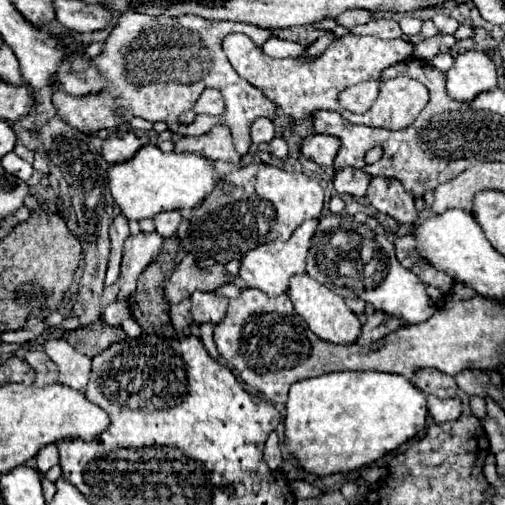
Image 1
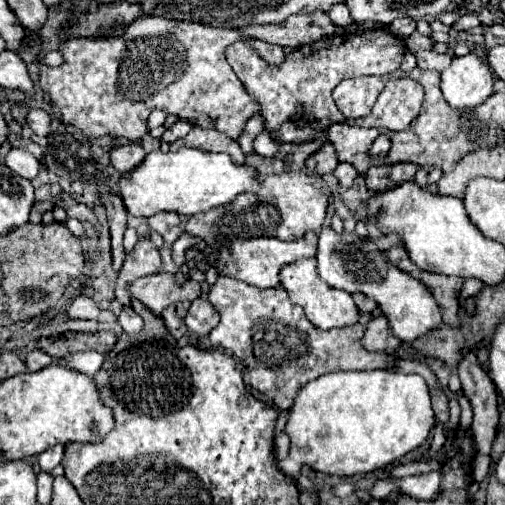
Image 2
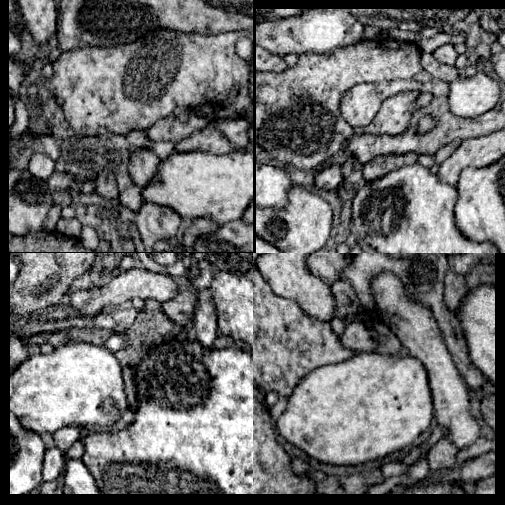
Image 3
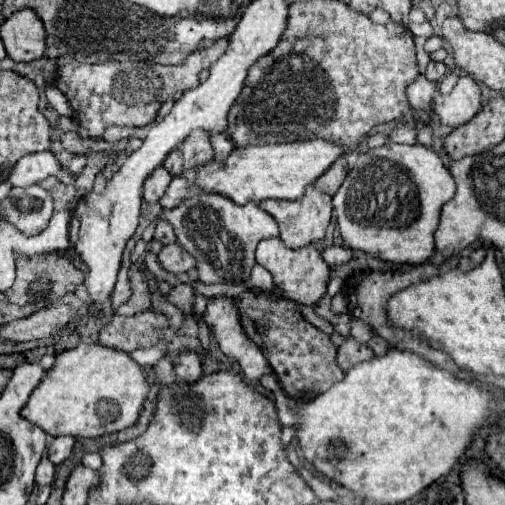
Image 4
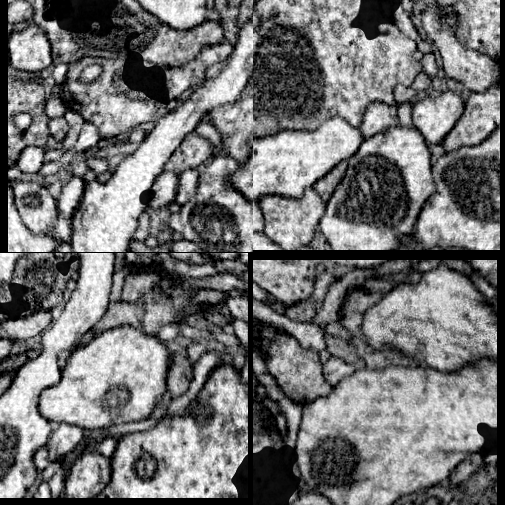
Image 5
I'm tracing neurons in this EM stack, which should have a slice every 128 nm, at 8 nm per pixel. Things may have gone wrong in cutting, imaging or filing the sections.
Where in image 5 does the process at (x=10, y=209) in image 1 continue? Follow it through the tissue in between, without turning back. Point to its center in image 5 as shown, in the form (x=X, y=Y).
(x=37, y=207)

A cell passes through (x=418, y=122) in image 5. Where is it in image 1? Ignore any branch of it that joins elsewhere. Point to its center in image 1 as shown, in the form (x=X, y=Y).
(x=474, y=72)

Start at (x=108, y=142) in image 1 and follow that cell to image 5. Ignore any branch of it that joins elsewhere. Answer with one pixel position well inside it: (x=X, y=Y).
(x=164, y=189)

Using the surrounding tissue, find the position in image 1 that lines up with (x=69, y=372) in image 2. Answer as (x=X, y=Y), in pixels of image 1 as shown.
(x=74, y=374)

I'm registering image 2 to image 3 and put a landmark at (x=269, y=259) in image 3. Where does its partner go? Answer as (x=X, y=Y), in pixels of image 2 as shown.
(x=281, y=265)

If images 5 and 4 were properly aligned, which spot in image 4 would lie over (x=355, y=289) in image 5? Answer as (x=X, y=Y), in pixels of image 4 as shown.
(x=367, y=278)

